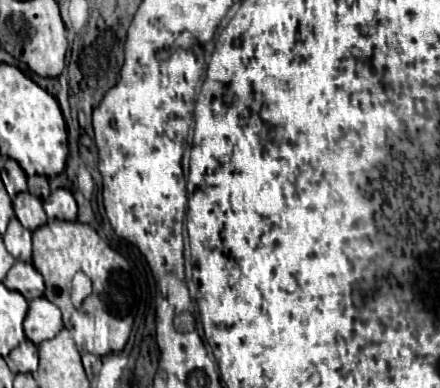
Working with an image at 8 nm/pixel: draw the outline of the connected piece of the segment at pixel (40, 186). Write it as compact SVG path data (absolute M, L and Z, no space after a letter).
M30 176L27 180L28 190L34 194L34 196L44 196L48 198L50 190L48 190L48 178L46 176Z

